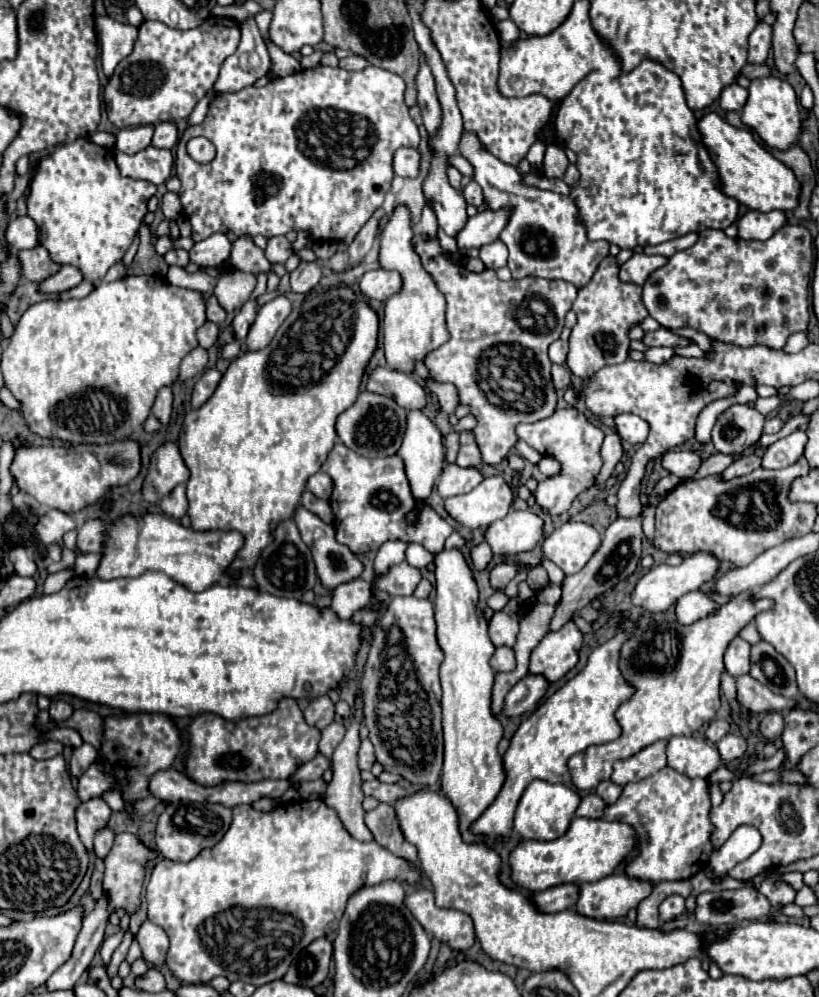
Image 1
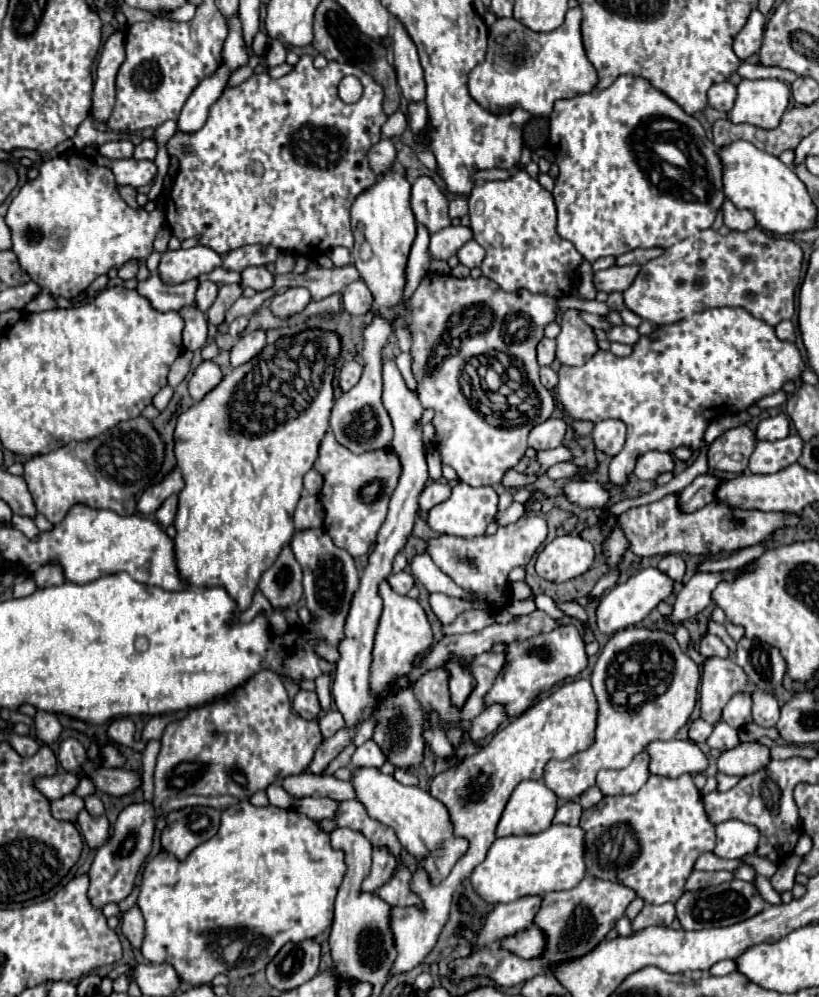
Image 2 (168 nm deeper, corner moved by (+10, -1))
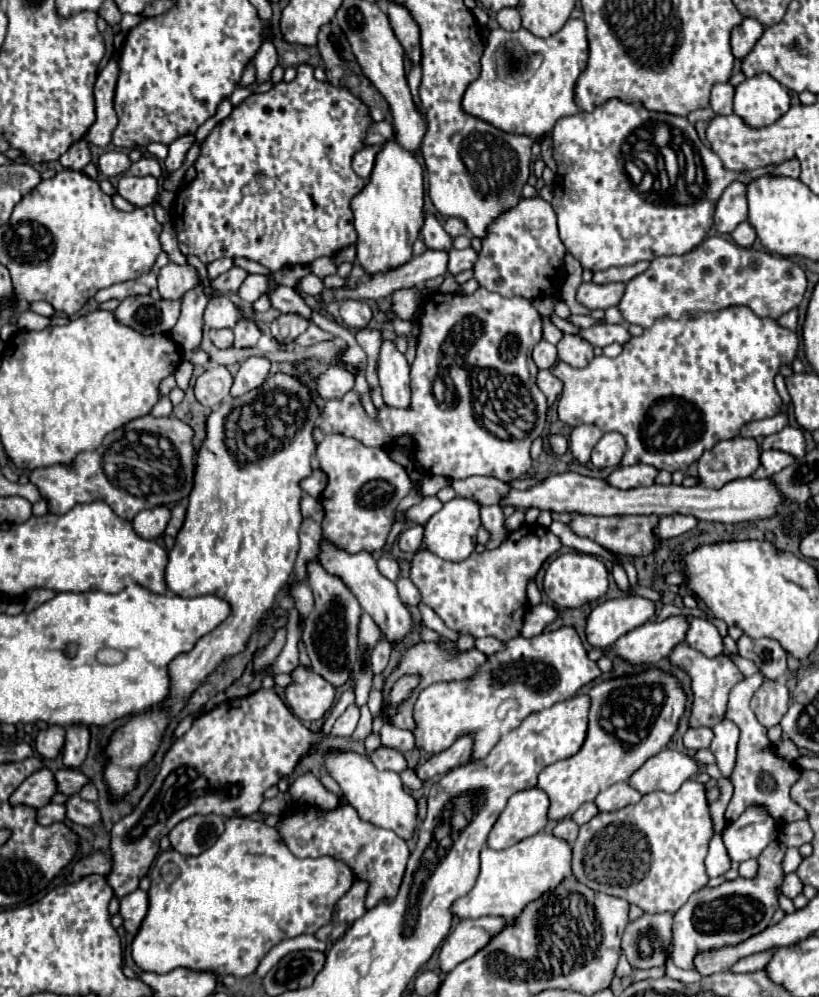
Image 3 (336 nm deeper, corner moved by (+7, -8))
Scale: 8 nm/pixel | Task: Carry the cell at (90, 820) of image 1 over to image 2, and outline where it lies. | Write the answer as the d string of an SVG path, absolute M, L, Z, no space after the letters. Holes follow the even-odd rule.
M74 793L64 795L64 797L56 799L56 801L50 801L50 813L58 821L76 823L76 813L80 813L80 809L84 809L84 801Z

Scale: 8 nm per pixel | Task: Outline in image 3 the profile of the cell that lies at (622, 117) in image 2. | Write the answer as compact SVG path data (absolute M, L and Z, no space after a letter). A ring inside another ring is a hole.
M619 98L607 100L593 112L577 112L575 116L561 118L551 132L551 138L553 158L557 162L559 174L555 180L557 190L553 190L555 198L551 204L557 214L559 236L571 256L577 258L581 266L591 272L607 270L611 266L627 266L641 260L653 260L657 256L685 254L693 250L713 226L715 204L723 194L723 188L727 188L727 184L735 180L749 182L761 174L761 170L727 172L719 156L715 156L715 152L711 152L711 148L701 142L695 126L687 118L667 112L651 112L639 102L623 102ZM659 142L663 146L669 146L677 154L677 158L683 160L683 168L687 168L687 182L681 188L683 192L679 190L677 204L671 204L671 196L667 196L667 188L663 188L659 172L653 174L651 168L639 158L643 144L659 146Z

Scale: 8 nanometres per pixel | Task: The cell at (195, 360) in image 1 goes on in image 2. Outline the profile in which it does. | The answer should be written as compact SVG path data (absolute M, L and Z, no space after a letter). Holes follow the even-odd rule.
M184 351L184 353L172 363L170 373L168 373L168 385L170 385L170 387L176 387L176 385L180 385L180 383L186 379L186 375L188 375L188 371L190 371L190 361L192 361L192 351Z

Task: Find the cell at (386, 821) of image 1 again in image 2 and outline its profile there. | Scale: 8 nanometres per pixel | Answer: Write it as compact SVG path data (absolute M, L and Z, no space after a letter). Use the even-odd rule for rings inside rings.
M374 849L372 853L372 869L366 875L366 879L360 885L362 893L374 893L380 885L384 885L384 881L388 881L388 877L392 877L392 869L394 869L396 861L392 857L392 853L388 853L386 849Z

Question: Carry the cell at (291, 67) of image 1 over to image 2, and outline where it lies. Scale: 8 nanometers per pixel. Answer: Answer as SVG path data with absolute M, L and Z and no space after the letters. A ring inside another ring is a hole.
M254 55L254 57L250 57L250 59L248 59L248 63L246 63L244 67L238 67L238 69L234 69L234 71L230 73L228 87L236 87L236 85L244 83L244 81L246 81L246 79L248 79L248 77L254 73L254 67L256 67L258 63L266 63L266 59L262 59L262 57Z

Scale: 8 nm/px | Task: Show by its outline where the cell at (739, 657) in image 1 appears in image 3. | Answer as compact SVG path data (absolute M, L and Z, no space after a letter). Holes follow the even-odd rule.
M689 616L689 632L687 632L685 642L691 648L703 652L707 658L715 658L725 652L725 646L723 646L717 626L705 618Z

